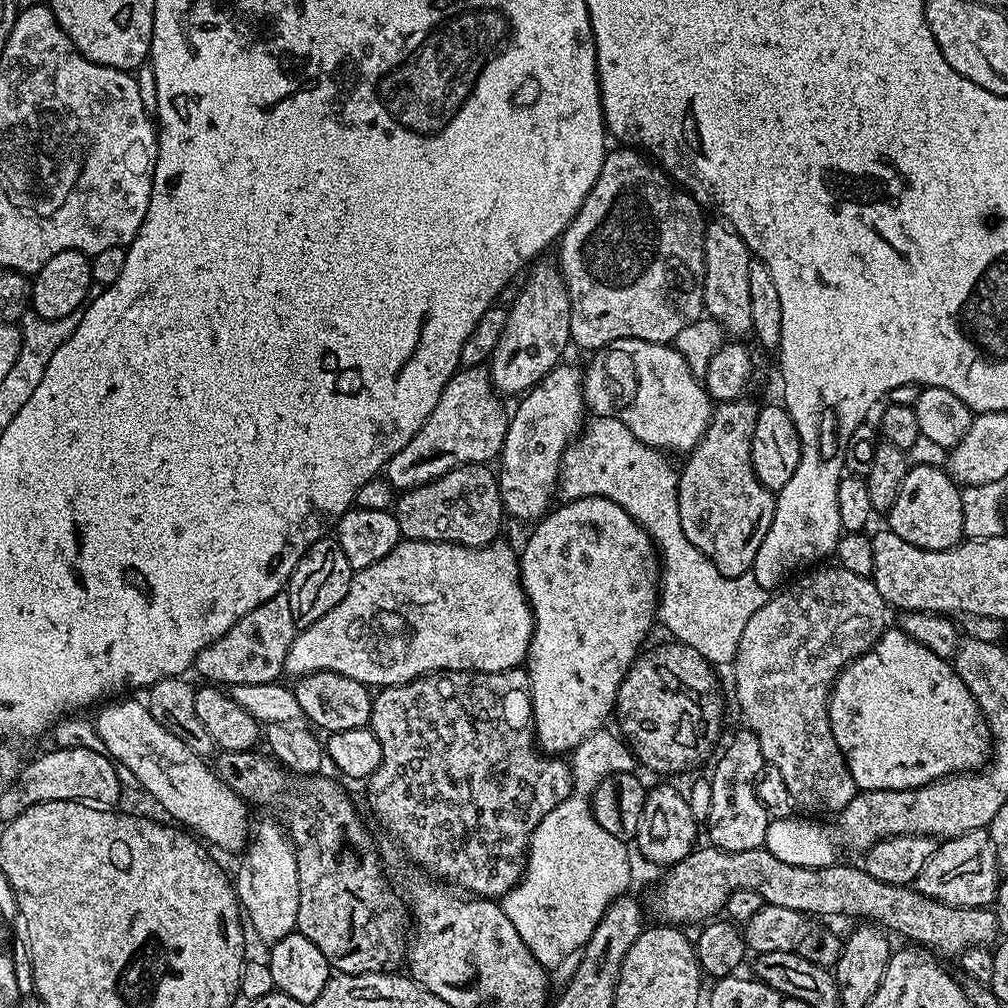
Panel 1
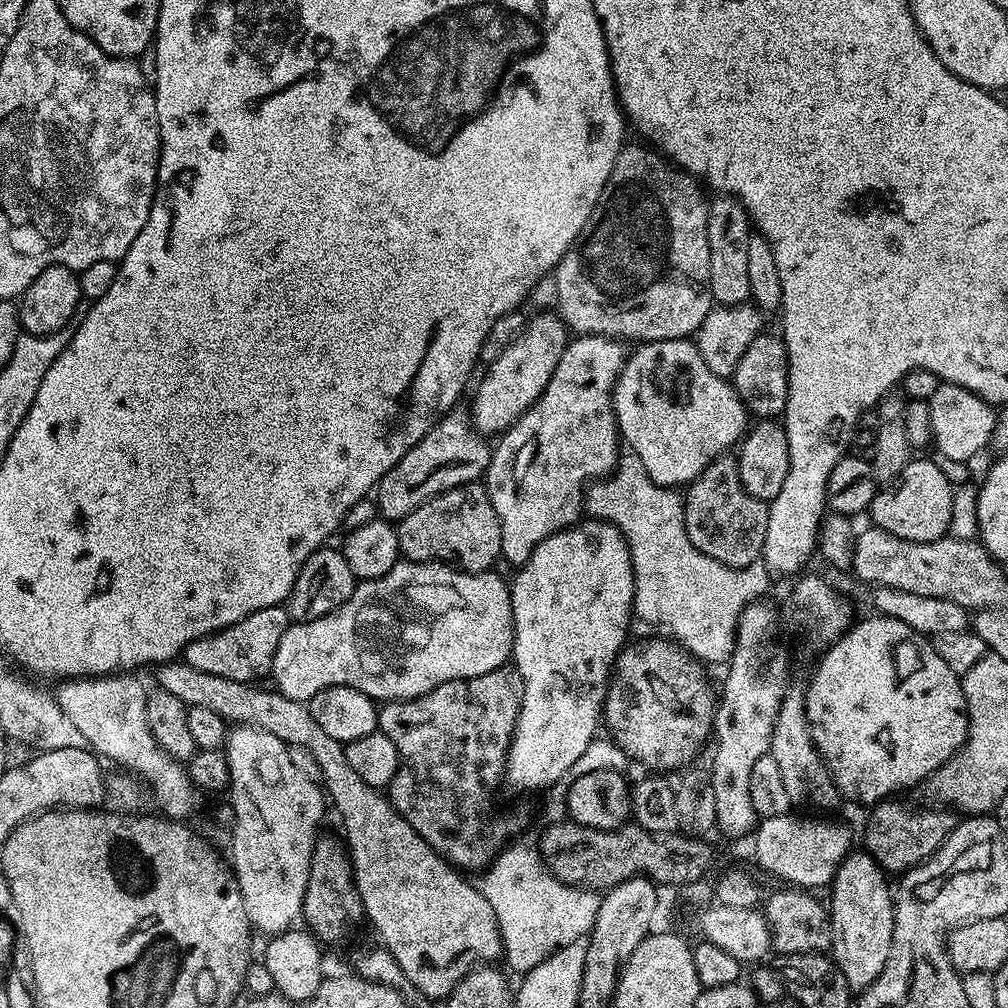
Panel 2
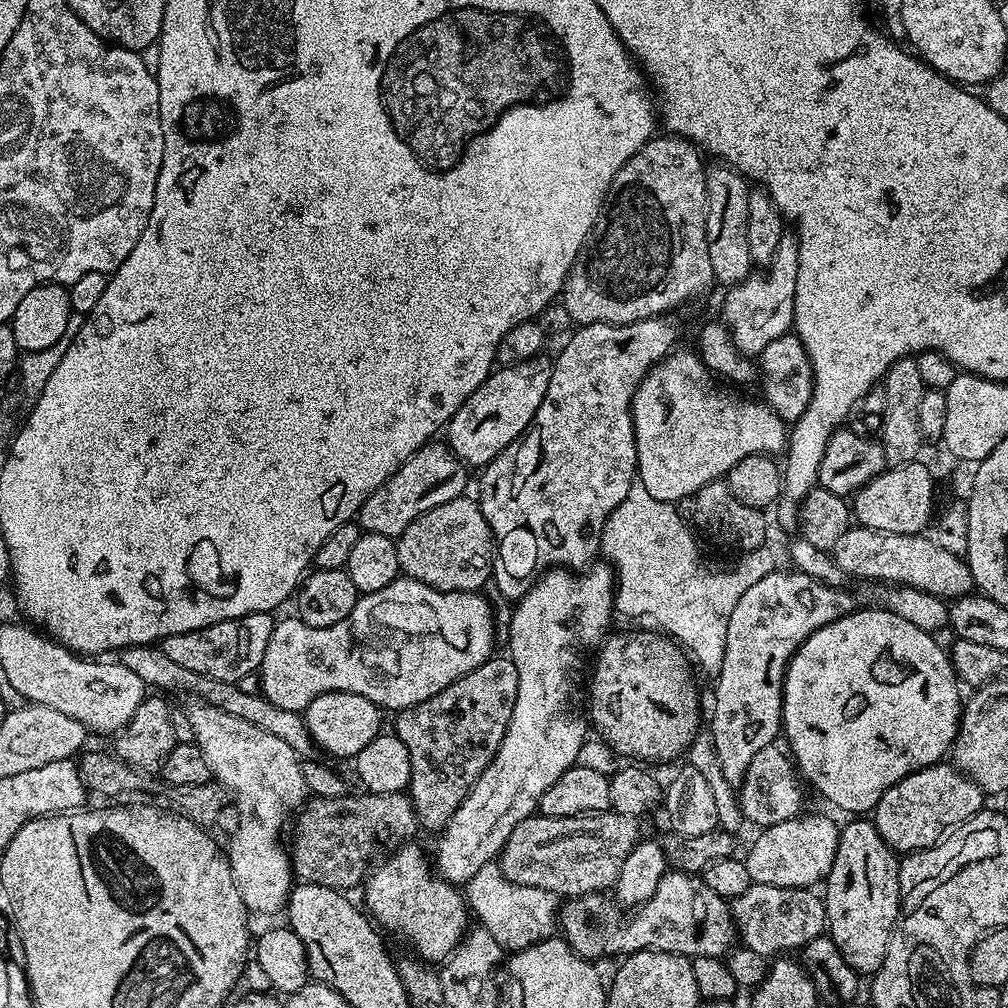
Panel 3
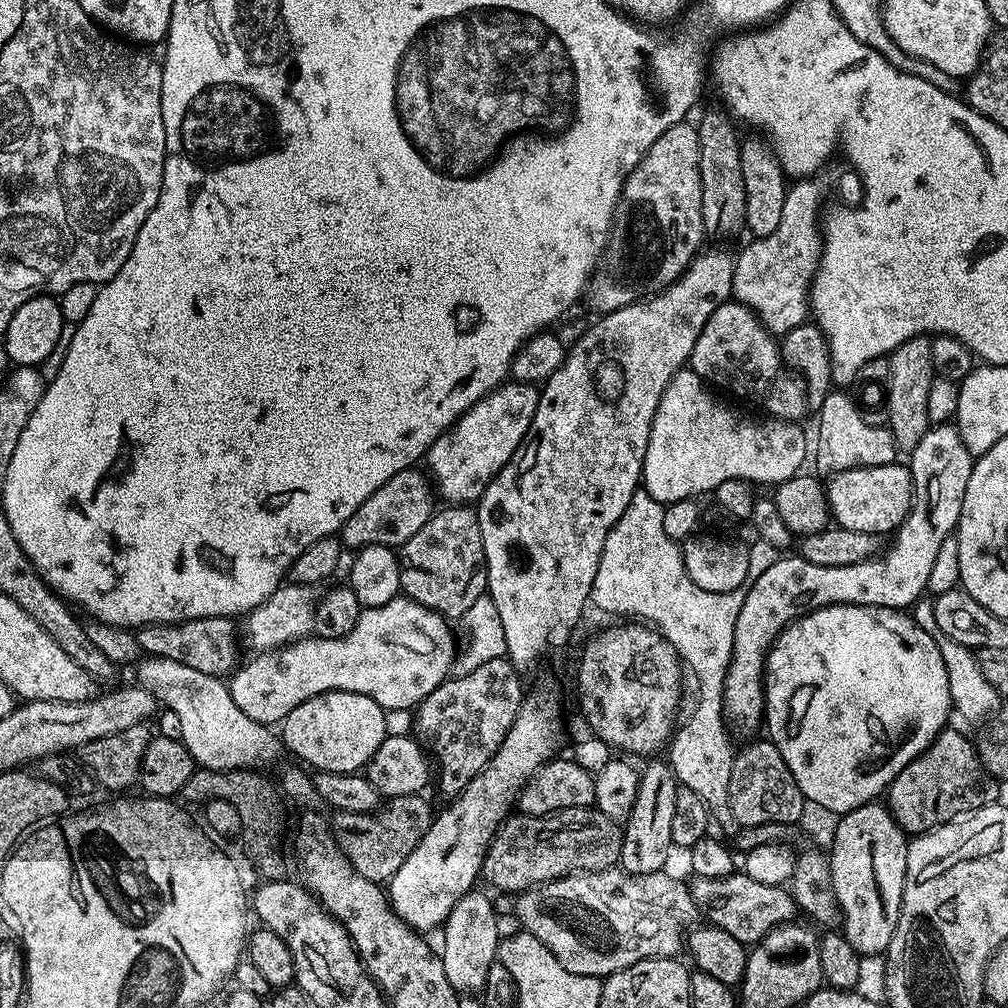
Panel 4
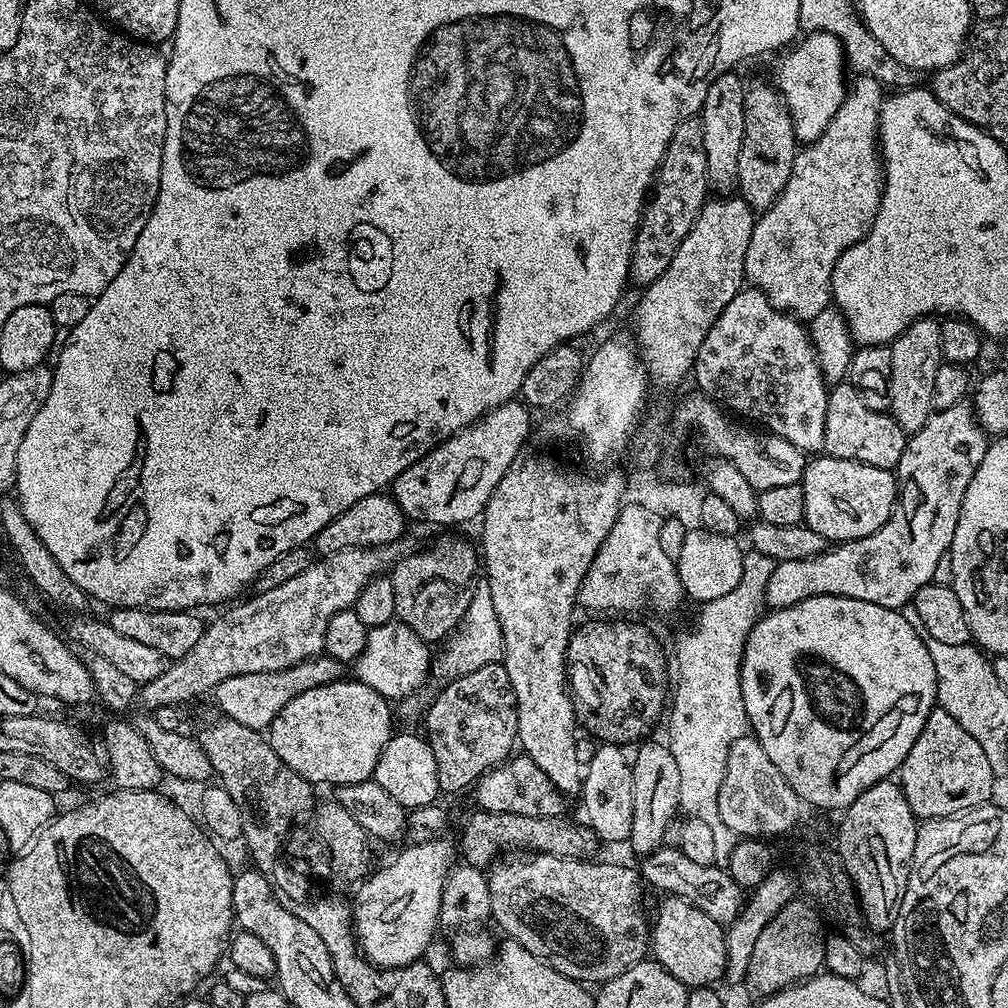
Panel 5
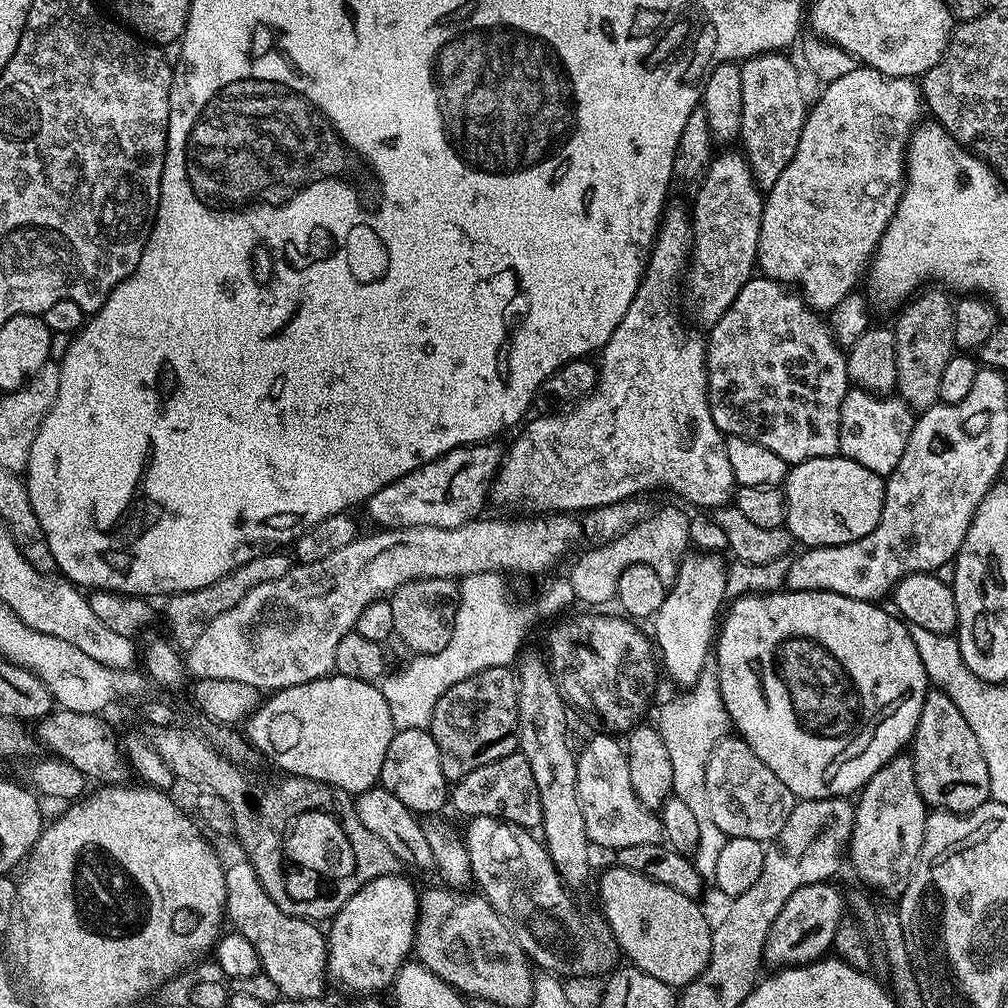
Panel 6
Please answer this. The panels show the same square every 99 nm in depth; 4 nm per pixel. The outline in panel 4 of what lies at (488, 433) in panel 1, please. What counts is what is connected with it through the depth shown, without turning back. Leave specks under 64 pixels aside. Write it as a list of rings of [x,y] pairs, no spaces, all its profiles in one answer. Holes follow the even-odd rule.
[[[413,466],[394,474],[390,482],[374,490],[374,494],[370,494],[370,498],[366,498],[366,502],[362,502],[362,506],[358,506],[354,514],[350,514],[350,518],[338,533],[345,549],[359,550],[375,544],[399,549],[401,544],[414,538],[414,534],[422,530],[424,523],[434,515],[434,488],[429,477],[423,471],[420,473],[420,470]]]

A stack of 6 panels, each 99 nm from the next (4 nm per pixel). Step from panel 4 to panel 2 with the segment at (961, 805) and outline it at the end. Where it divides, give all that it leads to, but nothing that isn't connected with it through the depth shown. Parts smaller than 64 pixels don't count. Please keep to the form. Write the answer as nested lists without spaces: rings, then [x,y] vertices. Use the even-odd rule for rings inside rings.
[[[888,798],[877,803],[868,816],[868,825],[864,828],[863,847],[884,869],[885,873],[903,874],[922,861],[933,856],[939,850],[950,833],[956,829],[958,816],[955,811],[944,806],[924,806],[915,808],[912,804],[903,804],[900,798]]]

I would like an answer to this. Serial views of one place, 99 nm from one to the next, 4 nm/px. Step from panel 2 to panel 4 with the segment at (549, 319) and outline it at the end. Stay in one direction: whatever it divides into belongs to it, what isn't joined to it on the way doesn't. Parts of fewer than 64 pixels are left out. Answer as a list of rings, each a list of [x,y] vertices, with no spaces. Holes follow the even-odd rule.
[[[505,382],[465,410],[428,450],[427,471],[438,489],[439,499],[441,496],[452,506],[468,506],[479,501],[488,483],[510,462],[514,450],[523,442],[539,401],[537,385]]]

